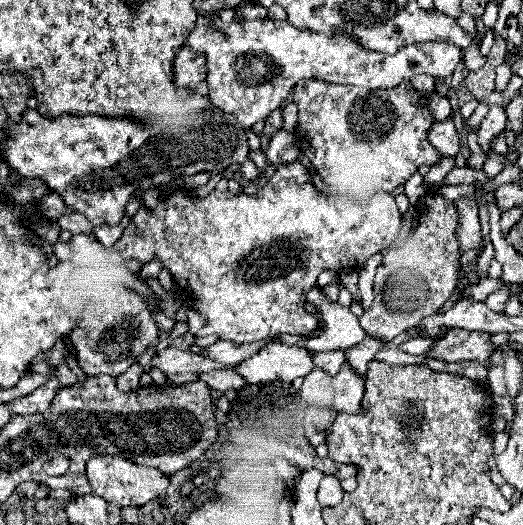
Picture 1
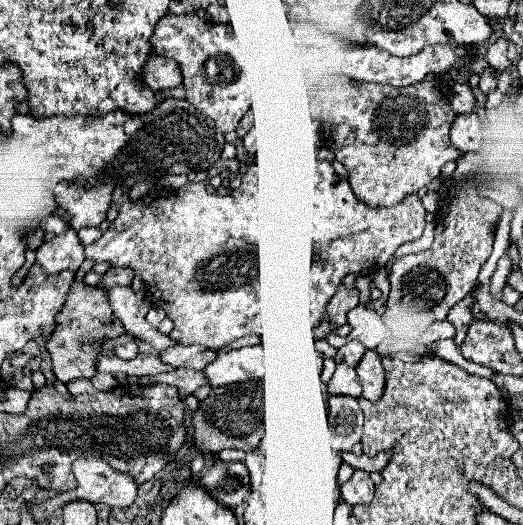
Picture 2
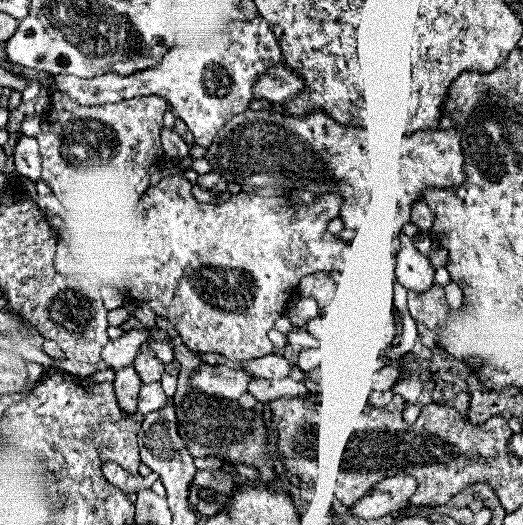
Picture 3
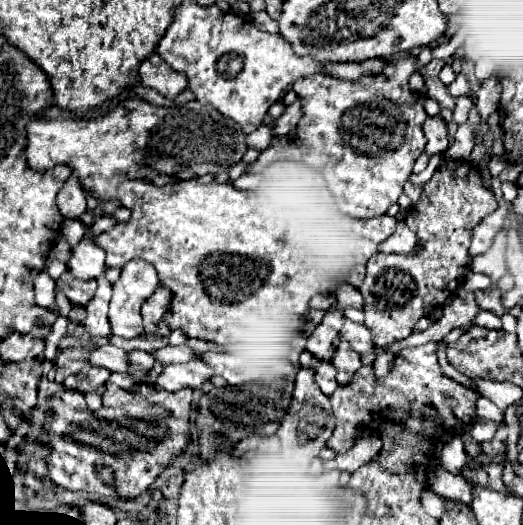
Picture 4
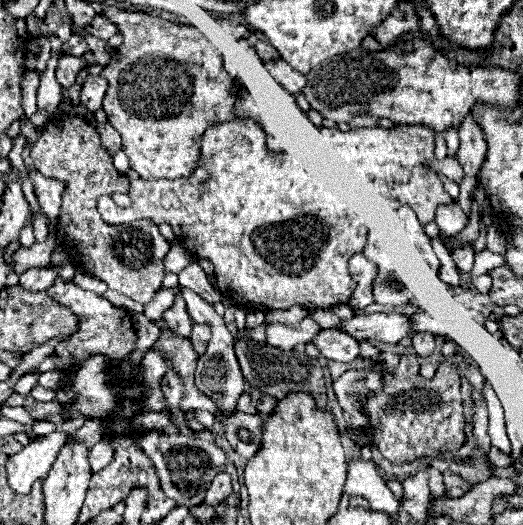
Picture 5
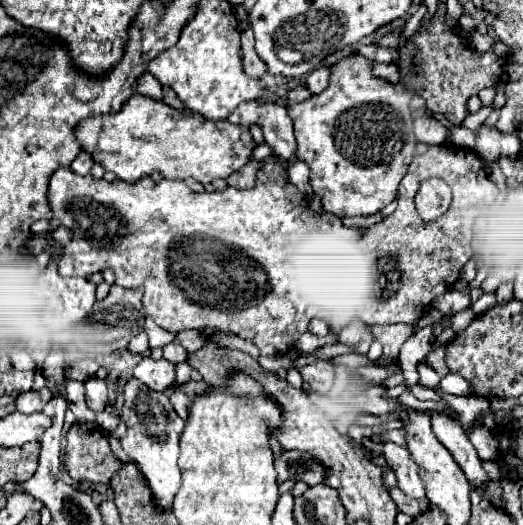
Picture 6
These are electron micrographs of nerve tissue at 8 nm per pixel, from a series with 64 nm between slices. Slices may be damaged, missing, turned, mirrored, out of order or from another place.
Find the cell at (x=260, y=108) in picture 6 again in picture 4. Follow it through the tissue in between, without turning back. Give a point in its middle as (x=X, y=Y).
(x=261, y=139)

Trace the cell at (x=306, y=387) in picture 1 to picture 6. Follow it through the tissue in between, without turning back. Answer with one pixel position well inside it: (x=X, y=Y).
(x=320, y=374)

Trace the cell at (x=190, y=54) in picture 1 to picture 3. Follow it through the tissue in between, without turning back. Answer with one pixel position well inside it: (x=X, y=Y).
(x=277, y=84)

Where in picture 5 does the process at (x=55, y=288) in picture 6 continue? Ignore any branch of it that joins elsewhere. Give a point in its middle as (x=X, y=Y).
(x=463, y=257)

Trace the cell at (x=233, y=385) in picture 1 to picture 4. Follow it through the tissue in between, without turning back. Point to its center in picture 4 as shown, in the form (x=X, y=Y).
(x=174, y=377)

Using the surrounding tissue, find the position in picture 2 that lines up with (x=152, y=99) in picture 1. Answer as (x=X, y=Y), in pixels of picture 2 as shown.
(x=134, y=101)

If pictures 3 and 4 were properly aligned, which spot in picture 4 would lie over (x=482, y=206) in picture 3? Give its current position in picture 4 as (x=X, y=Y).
(x=3, y=195)

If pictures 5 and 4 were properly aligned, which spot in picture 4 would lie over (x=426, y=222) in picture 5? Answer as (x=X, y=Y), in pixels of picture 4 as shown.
(x=115, y=272)

